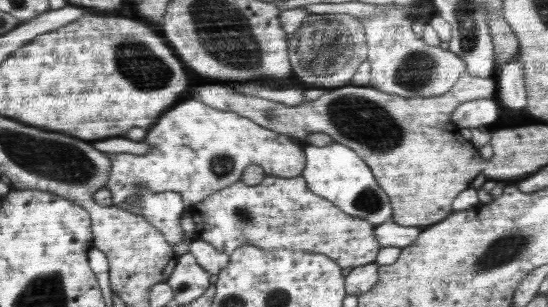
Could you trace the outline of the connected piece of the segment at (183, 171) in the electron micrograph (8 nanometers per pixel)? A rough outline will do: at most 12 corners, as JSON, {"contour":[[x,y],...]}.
{"contour":[[188,100],[108,154],[112,202],[173,191],[189,209],[258,165],[301,176],[305,150]]}

